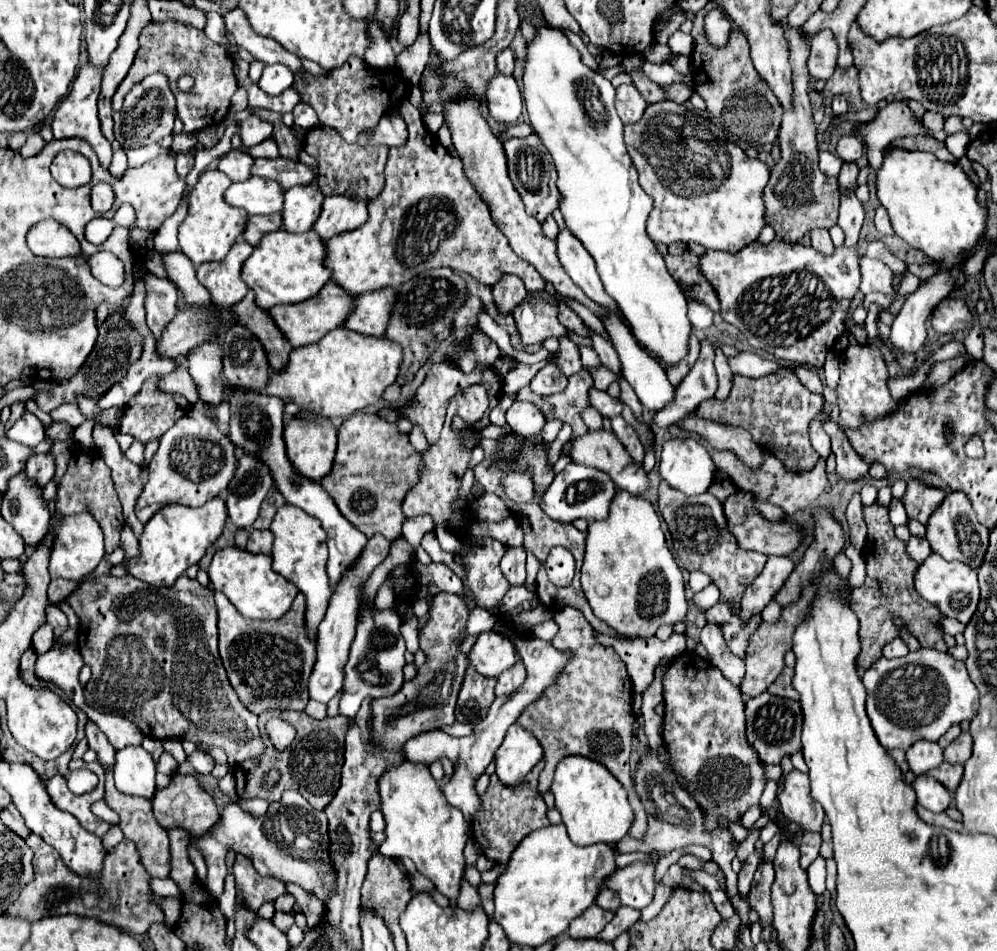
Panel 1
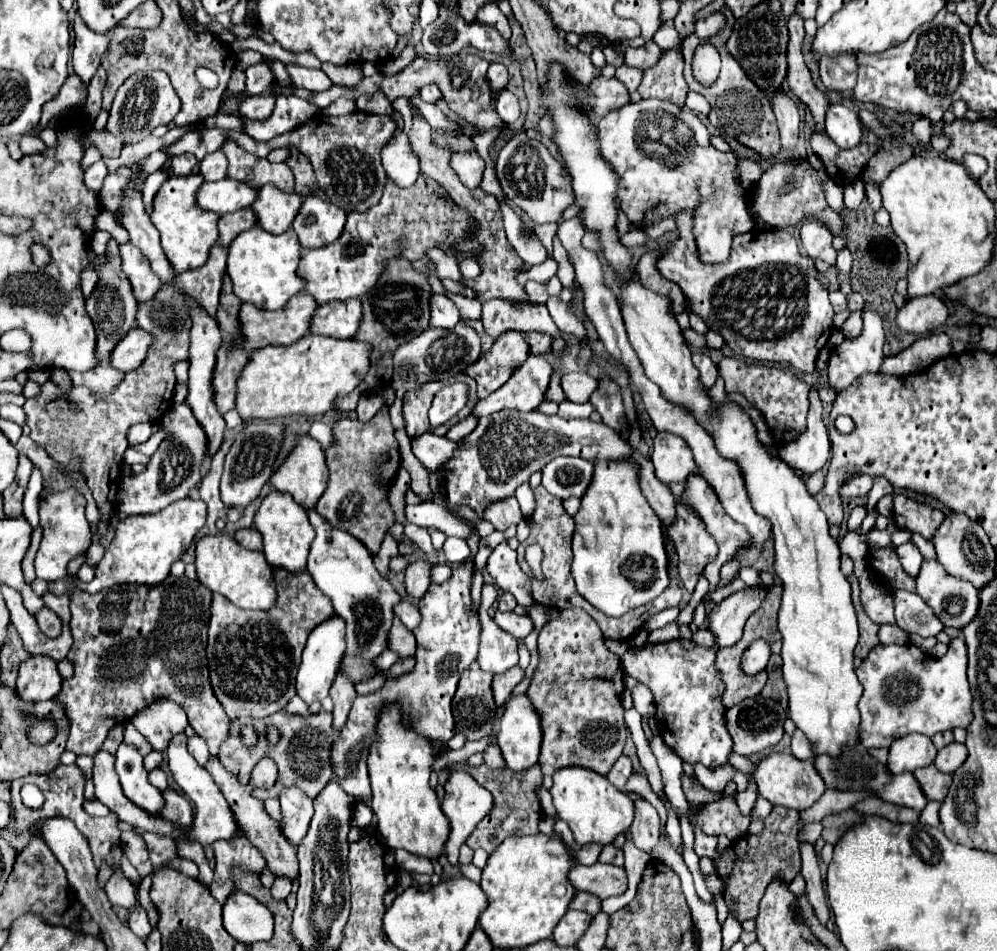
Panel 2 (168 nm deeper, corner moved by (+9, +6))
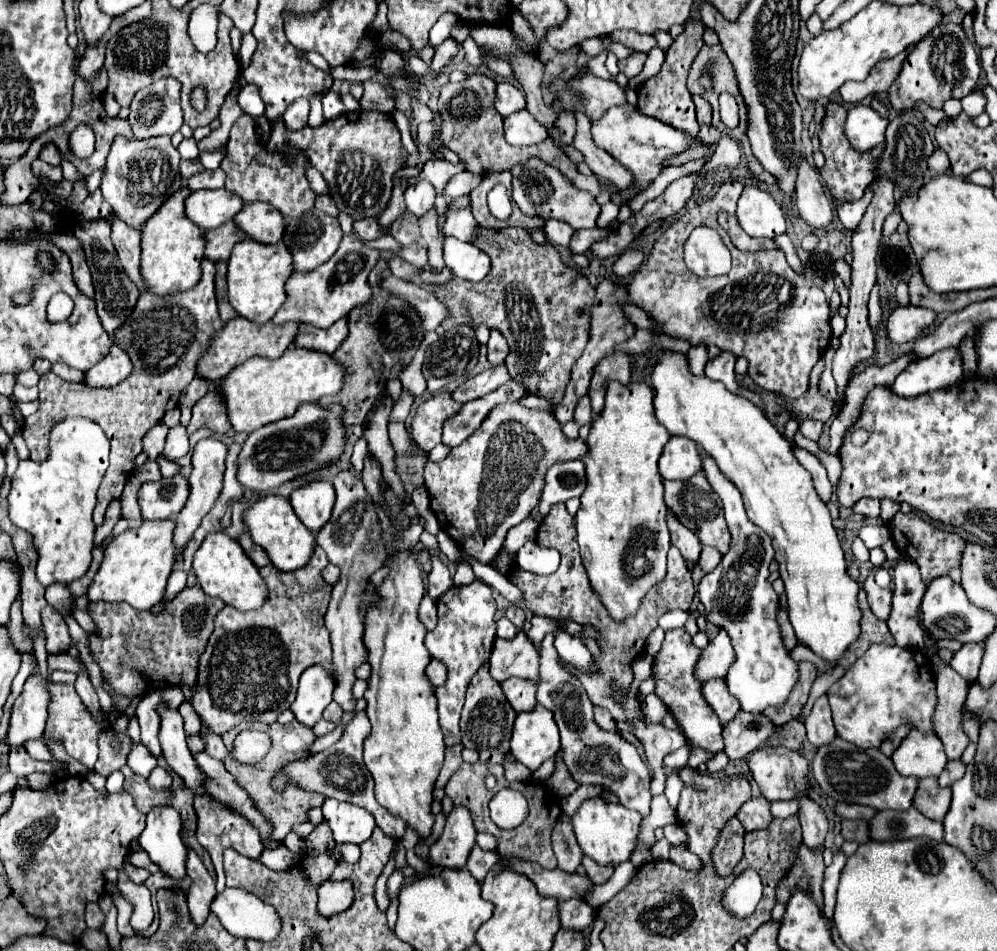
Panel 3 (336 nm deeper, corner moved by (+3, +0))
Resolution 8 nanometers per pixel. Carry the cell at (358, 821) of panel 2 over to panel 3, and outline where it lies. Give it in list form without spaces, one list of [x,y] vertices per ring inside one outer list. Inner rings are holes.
[[[328,798],[322,806],[322,812],[324,818],[328,820],[336,844],[347,842],[362,844],[364,840],[370,838],[372,830],[376,828],[372,814],[356,804]]]

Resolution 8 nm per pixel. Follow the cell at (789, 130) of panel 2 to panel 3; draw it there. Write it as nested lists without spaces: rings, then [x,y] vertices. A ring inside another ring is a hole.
[[[800,156],[798,162],[798,178],[796,178],[796,206],[800,218],[810,226],[824,228],[832,224],[832,204],[824,196],[822,184],[818,180],[818,172],[808,164],[806,156]]]

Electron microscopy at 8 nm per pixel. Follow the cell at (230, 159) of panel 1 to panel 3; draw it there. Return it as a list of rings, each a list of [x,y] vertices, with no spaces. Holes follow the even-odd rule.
[[[216,168],[216,170],[204,170],[200,174],[194,174],[192,180],[188,180],[188,188],[190,190],[200,190],[200,188],[222,188],[224,186],[224,170]]]

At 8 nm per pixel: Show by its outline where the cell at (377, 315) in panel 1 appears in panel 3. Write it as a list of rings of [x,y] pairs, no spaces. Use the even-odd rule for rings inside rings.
[[[348,318],[334,322],[332,328],[316,328],[312,324],[300,324],[296,344],[302,348],[322,350],[326,354],[332,354],[336,352],[336,348],[340,348],[344,336],[348,336]]]

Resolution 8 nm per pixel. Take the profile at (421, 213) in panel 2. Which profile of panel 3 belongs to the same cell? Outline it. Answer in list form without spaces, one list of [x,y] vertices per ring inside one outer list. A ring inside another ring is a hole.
[[[368,218],[368,220],[356,220],[352,230],[354,232],[344,236],[336,254],[328,262],[320,264],[320,268],[314,268],[312,272],[294,272],[290,276],[290,280],[286,282],[288,300],[272,318],[274,324],[284,324],[294,320],[294,322],[308,322],[320,328],[328,328],[336,320],[348,316],[348,312],[356,308],[356,304],[364,304],[364,300],[372,298],[368,274],[372,272],[380,256],[378,250],[368,246],[368,242],[380,238],[382,234],[388,234],[390,226],[382,228],[376,218]]]

